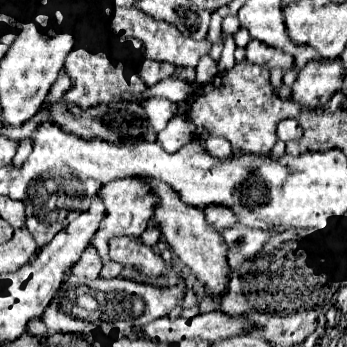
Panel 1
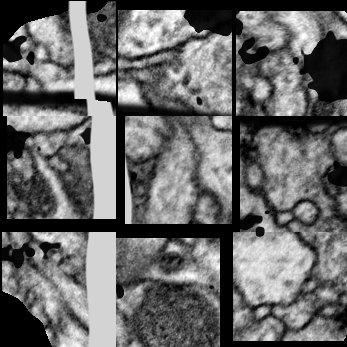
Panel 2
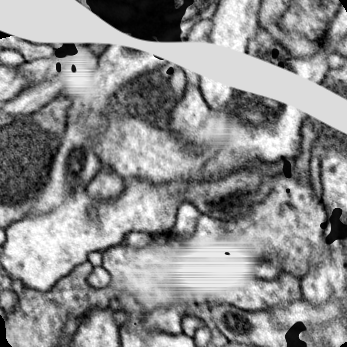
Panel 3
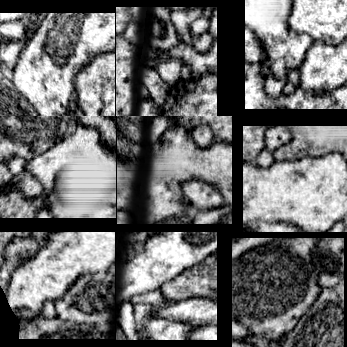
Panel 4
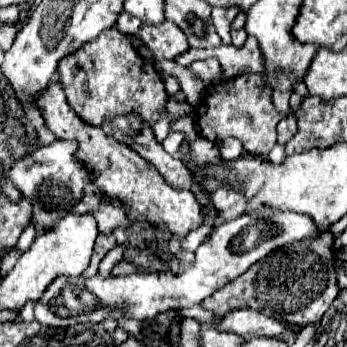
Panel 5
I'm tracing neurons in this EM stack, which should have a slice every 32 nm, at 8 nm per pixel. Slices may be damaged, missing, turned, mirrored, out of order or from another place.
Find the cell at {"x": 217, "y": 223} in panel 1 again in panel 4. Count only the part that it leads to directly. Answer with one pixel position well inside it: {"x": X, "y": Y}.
{"x": 199, "y": 193}

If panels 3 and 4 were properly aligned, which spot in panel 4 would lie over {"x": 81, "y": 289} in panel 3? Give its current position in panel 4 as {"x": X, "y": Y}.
{"x": 304, "y": 135}

